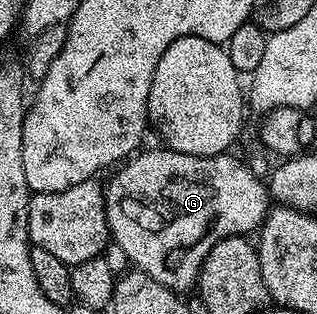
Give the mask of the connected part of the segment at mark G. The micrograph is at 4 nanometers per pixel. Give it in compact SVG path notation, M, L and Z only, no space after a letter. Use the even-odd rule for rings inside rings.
M169 149L161 150L143 150L125 160L113 172L115 175L111 177L110 184L105 184L110 237L127 254L129 262L137 270L148 273L152 281L160 281L160 285L175 293L193 292L204 265L204 257L212 253L212 245L233 235L249 236L257 232L266 220L272 200L262 184L265 182L253 175L243 160L241 163L240 160L233 159L233 154L196 157Z

